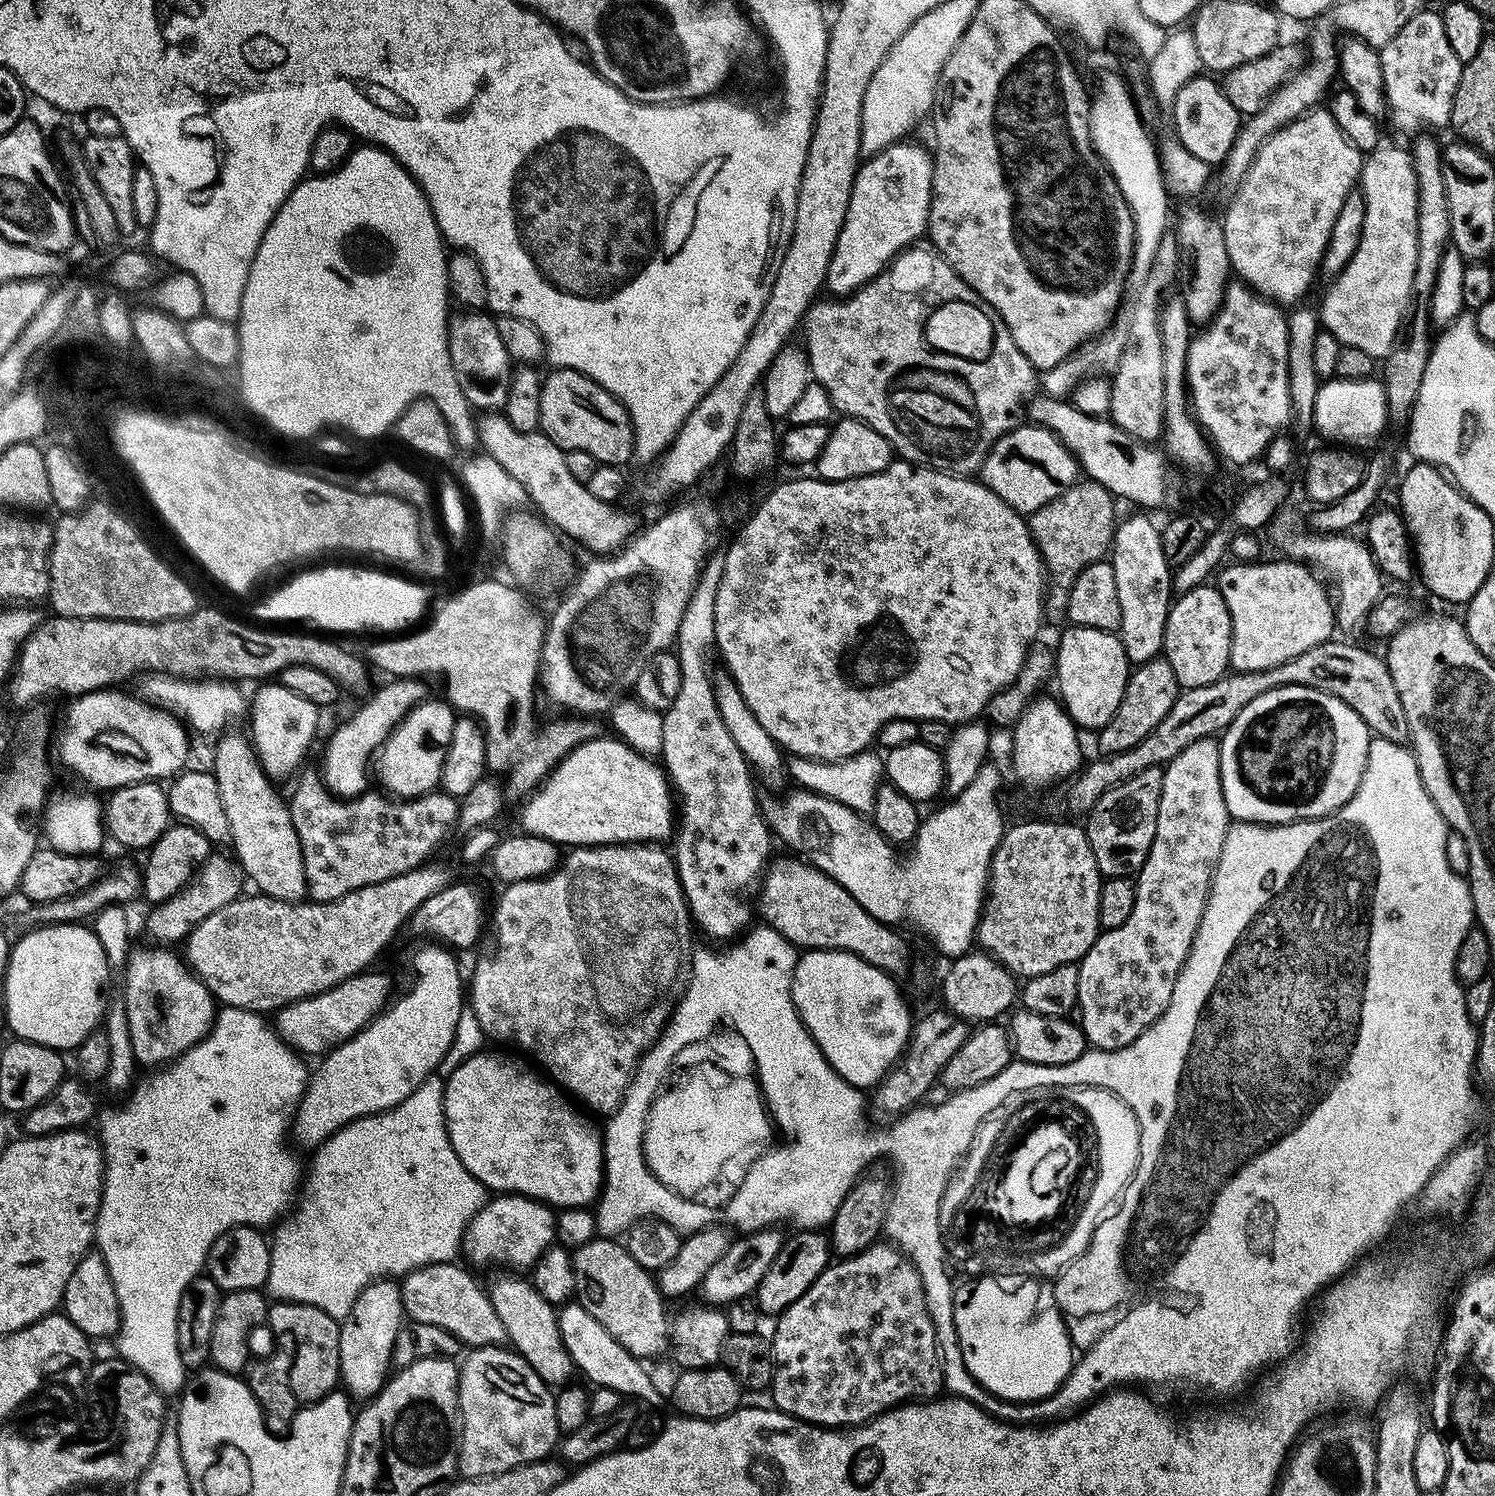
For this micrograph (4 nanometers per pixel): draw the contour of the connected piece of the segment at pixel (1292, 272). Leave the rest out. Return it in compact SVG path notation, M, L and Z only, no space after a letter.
M1317 106L1311 112L1299 116L1297 120L1292 120L1284 128L1279 128L1271 138L1258 150L1250 170L1242 178L1240 184L1235 185L1232 201L1228 204L1228 213L1222 216L1224 233L1226 234L1226 251L1230 253L1230 262L1232 271L1243 283L1247 284L1254 292L1259 292L1261 296L1268 297L1269 300L1281 305L1292 306L1305 299L1304 291L1312 284L1312 276L1317 275L1320 257L1324 255L1325 246L1328 245L1330 232L1333 229L1334 222L1337 221L1338 212L1342 208L1342 202L1348 196L1348 193L1357 187L1356 179L1360 176L1361 152L1349 142L1338 130L1337 123L1328 113L1327 107Z

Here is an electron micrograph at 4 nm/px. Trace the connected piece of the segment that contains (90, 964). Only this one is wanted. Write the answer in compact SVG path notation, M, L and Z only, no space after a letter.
M83 923L78 924L50 924L47 926L36 926L28 932L20 941L13 943L10 948L10 955L8 958L8 971L3 973L2 980L4 980L4 1012L8 1015L8 1024L12 1027L11 1035L13 1037L29 1040L35 1044L41 1044L47 1048L54 1048L57 1050L75 1050L80 1047L87 1036L97 1031L101 1027L104 1019L104 1007L106 1001L106 994L104 994L104 987L108 984L108 974L110 975L110 967L107 962L107 956L103 952L102 944L96 937L96 933L91 927Z

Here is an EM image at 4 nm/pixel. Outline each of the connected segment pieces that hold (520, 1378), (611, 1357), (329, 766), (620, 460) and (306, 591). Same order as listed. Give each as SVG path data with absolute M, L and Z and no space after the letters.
M487 1344L467 1354L464 1364L462 1360L459 1365L459 1475L466 1480L481 1480L551 1457L562 1436L554 1418L553 1389L511 1347Z
M570 1302L561 1307L558 1314L559 1318L559 1330L560 1337L563 1340L563 1344L567 1348L567 1352L571 1356L571 1360L575 1369L580 1373L580 1371L591 1381L591 1385L599 1388L606 1388L614 1390L616 1393L620 1394L621 1397L627 1398L640 1398L647 1407L654 1410L663 1409L663 1405L667 1405L667 1397L660 1392L659 1388L656 1386L651 1374L646 1370L647 1365L636 1357L620 1342L618 1342L612 1334L589 1311L585 1310L582 1305L578 1302Z
M392 678L387 681L349 720L344 720L332 732L324 748L324 761L318 765L320 779L329 792L341 798L361 796L369 787L368 759L372 752L379 753L388 743L389 736L400 727L404 715L425 703L425 681L420 678Z
M553 367L549 376L543 377L540 385L540 427L539 431L550 438L564 452L581 452L590 454L597 465L627 465L628 459L634 456L634 437L632 422L628 418L628 409L616 397L607 392L602 385L594 382L589 376L583 376L569 368Z
M328 566L292 579L259 606L258 614L264 620L308 620L324 632L376 630L378 634L396 634L423 619L429 598L424 587L390 574Z

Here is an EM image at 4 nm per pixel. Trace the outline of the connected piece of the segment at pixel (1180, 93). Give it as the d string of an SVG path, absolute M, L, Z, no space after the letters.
M1197 74L1192 80L1176 89L1176 96L1170 101L1172 124L1176 127L1175 139L1185 146L1195 158L1209 166L1223 165L1228 147L1241 126L1242 117L1234 110L1234 102L1226 98L1223 87L1208 74Z

